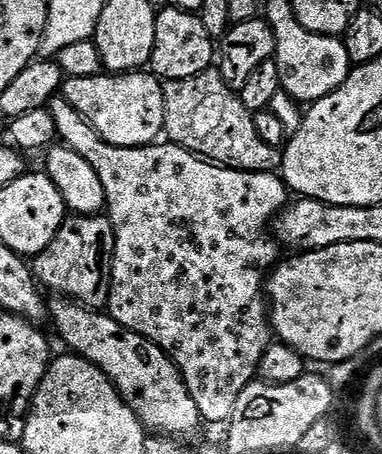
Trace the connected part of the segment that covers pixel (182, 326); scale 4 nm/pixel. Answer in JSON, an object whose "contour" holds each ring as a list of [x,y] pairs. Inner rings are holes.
{"contour":[[[57,95],[48,102],[46,107],[54,115],[57,138],[78,155],[82,155],[82,158],[94,167],[105,191],[106,216],[112,222],[116,240],[112,260],[112,286],[106,306],[108,316],[122,323],[122,327],[150,339],[163,353],[168,354],[172,362],[180,368],[180,374],[198,407],[201,418],[207,424],[209,421],[212,425],[223,426],[232,420],[234,403],[238,403],[238,395],[242,395],[242,391],[246,391],[246,387],[257,380],[262,355],[266,355],[268,346],[274,341],[274,330],[270,324],[270,305],[266,300],[266,282],[270,270],[281,256],[279,253],[282,252],[281,246],[277,244],[270,232],[270,222],[290,201],[290,190],[285,185],[283,176],[276,173],[247,173],[241,169],[228,169],[224,165],[205,161],[189,149],[171,143],[141,145],[138,149],[111,145],[106,143],[106,139],[102,139],[102,135],[98,135],[98,131],[94,131],[94,127],[90,127],[90,123],[86,123],[86,119],[82,119],[82,115],[78,115],[78,111],[74,111],[74,107],[70,107],[70,103],[66,103],[62,95]]]}

